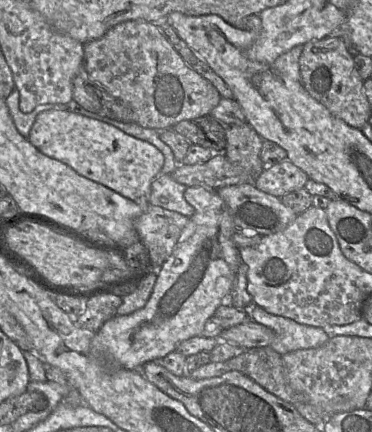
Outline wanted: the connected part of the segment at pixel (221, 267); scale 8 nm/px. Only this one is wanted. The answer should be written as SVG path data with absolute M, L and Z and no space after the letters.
M189 186L184 192L184 198L195 209L194 214L189 218L172 253L157 268L157 279L146 305L131 314L114 316L93 335L95 351L125 369L140 370L145 363L161 360L176 350L182 341L201 336L206 321L229 299L241 263L239 249L232 240L237 227L231 213L215 189Z

